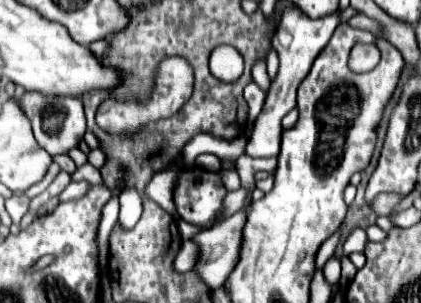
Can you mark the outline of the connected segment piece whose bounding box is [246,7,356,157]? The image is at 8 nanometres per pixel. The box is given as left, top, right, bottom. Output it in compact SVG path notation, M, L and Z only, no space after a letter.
M284 7L282 15L280 15L280 23L276 27L272 45L278 51L280 57L280 69L278 69L278 77L272 81L270 89L268 89L268 97L266 97L266 105L262 109L262 113L256 119L254 131L250 135L248 147L246 147L246 155L250 157L276 157L280 151L280 119L292 111L296 107L296 89L300 85L300 81L308 75L310 65L314 63L314 57L318 57L318 53L326 47L326 43L330 41L334 29L338 27L338 23L348 21L354 16L354 9L338 9L330 15L324 15L320 19L312 19L306 13L302 13L298 7Z

